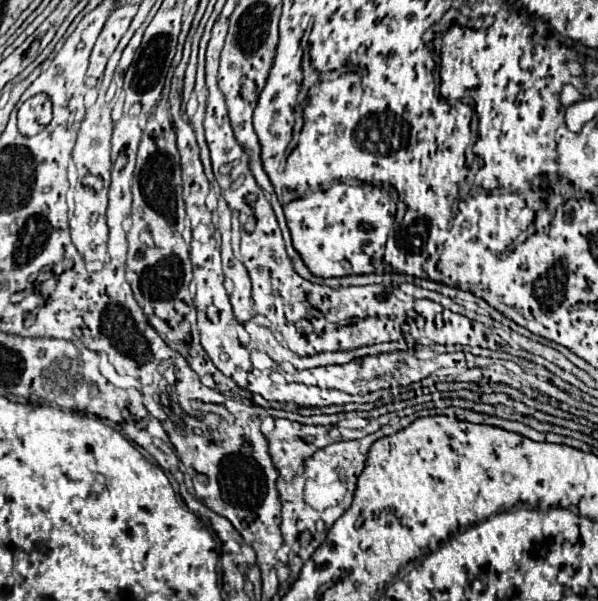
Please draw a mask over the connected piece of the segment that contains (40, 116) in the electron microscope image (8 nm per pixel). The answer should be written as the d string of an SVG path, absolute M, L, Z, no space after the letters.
M35 94L19 108L19 132L25 136L39 134L51 122L51 100L47 94Z

